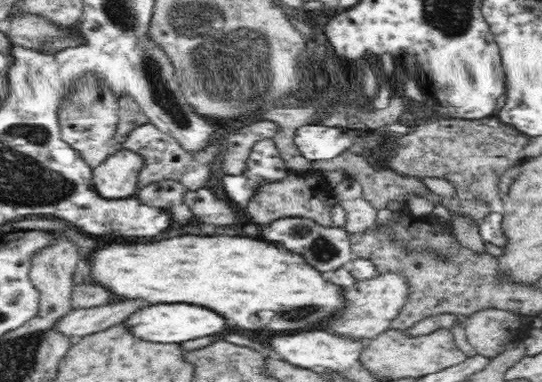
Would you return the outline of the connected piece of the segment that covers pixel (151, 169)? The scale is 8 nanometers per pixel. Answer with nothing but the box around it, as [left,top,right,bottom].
[122,122,216,191]

